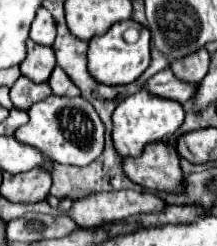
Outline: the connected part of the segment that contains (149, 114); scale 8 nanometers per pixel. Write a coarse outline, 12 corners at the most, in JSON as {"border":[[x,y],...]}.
{"border":[[141,89],[113,113],[121,157],[181,127],[179,101]]}

